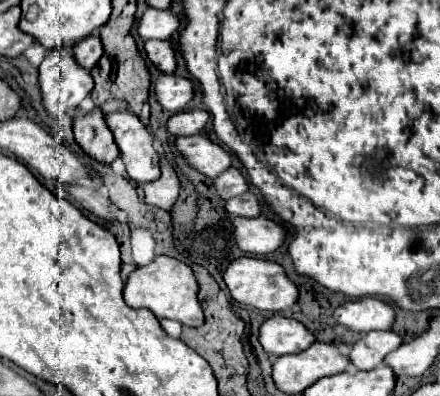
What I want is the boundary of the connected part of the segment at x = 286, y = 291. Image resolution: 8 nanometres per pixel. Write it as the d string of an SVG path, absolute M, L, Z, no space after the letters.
M236 258L228 264L228 268L222 274L222 280L226 284L226 288L230 290L230 296L244 304L244 306L252 306L256 310L264 310L264 312L284 312L288 308L292 308L298 302L298 288L296 284L292 284L286 274L284 268L274 264L274 262L266 262L260 258Z

